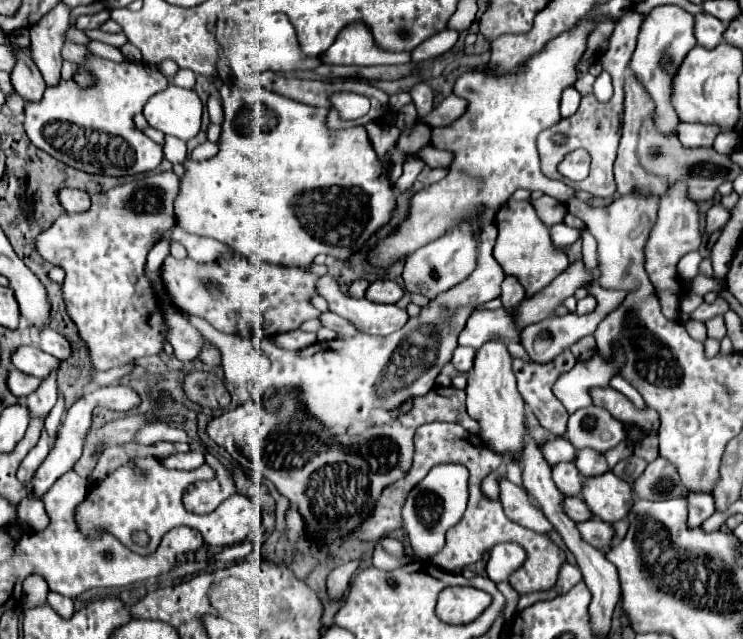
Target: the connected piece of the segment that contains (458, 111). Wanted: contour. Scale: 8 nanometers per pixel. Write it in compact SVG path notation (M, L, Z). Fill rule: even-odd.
M453 94L453 96L445 98L439 106L435 106L435 110L425 120L433 128L435 126L449 126L451 122L459 120L465 110L467 110L467 100Z

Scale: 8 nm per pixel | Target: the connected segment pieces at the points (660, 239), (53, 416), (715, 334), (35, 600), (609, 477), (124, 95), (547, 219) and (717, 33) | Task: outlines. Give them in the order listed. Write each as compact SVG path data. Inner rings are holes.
M675 182L667 194L661 198L659 218L651 230L651 236L645 246L645 270L649 274L651 284L657 290L657 298L661 300L663 314L671 320L677 318L679 312L679 298L681 298L681 282L677 278L677 262L691 250L701 246L701 232L699 232L699 202L689 198L687 186Z
M58 394L58 400L55 404L55 407L52 408L51 412L48 414L44 422L44 427L47 430L47 433L49 434L50 438L53 438L53 440L51 440L51 446L55 444L55 436L61 425L64 414L65 414L64 398L61 394Z
M722 315L715 316L715 318L707 320L705 325L707 328L707 336L711 336L711 338L717 338L717 340L721 340L721 338L725 336L725 322Z
M37 574L27 576L23 582L23 594L25 594L25 606L37 606L39 602L45 602L45 596L49 592L49 586L43 578L39 578Z
M613 472L587 478L581 498L597 518L609 524L623 520L633 506L633 490Z
M89 54L83 64L79 66L87 74L93 76L91 86L83 88L71 80L59 78L59 86L47 86L43 98L39 102L25 102L25 112L23 112L23 126L29 136L29 140L51 154L53 158L65 162L71 168L89 172L89 174L107 174L107 176L131 176L131 174L141 174L147 170L155 170L161 160L163 160L163 146L155 144L151 138L147 138L135 124L133 124L133 114L141 112L145 102L167 88L167 78L147 62L111 62L99 56ZM103 154L103 164L97 160L97 156Z
M541 196L539 200L531 200L531 202L533 202L533 206L535 206L539 218L541 218L547 226L553 226L553 224L557 224L557 222L563 222L563 218L565 218L567 212L569 212L567 204L555 200L555 198L551 198L551 196Z
M697 14L695 16L695 38L699 42L699 46L703 48L715 48L723 42L723 30L725 30L725 22L721 22L719 18L711 16L711 14Z

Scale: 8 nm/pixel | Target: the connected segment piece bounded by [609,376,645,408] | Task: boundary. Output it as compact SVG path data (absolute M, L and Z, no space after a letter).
M615 376L613 380L611 380L611 384L609 384L611 388L615 388L615 390L619 390L621 394L625 394L637 408L643 408L645 406L645 402L643 402L643 398L641 398L641 394L623 378L623 376Z

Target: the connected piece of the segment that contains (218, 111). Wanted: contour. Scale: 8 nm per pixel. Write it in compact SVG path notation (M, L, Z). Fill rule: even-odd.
M213 94L207 102L207 110L209 110L209 118L213 124L221 124L223 122L223 108L221 108L221 102L217 98L217 94Z

